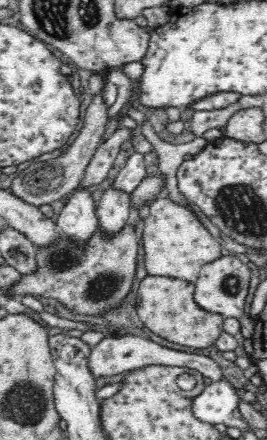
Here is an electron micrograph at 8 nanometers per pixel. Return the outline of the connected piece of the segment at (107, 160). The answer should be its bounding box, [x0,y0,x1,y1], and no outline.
[81,126,134,187]

